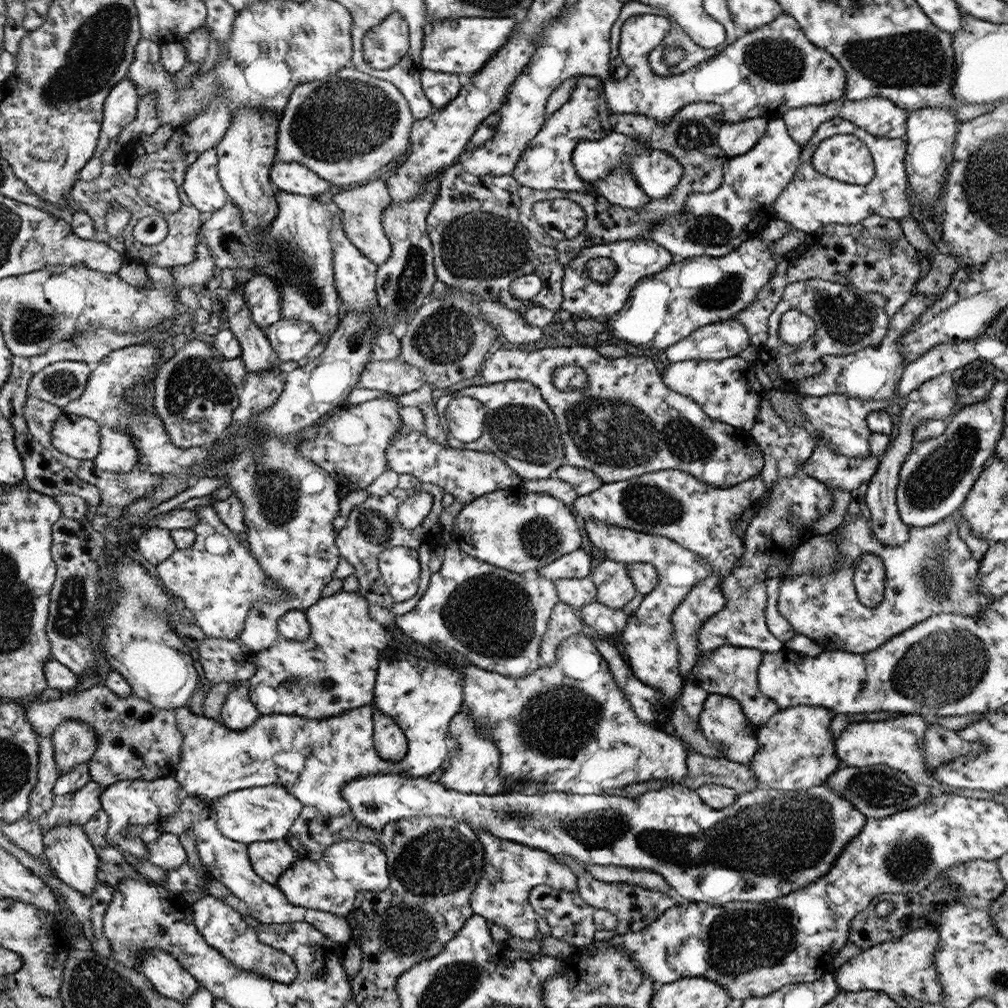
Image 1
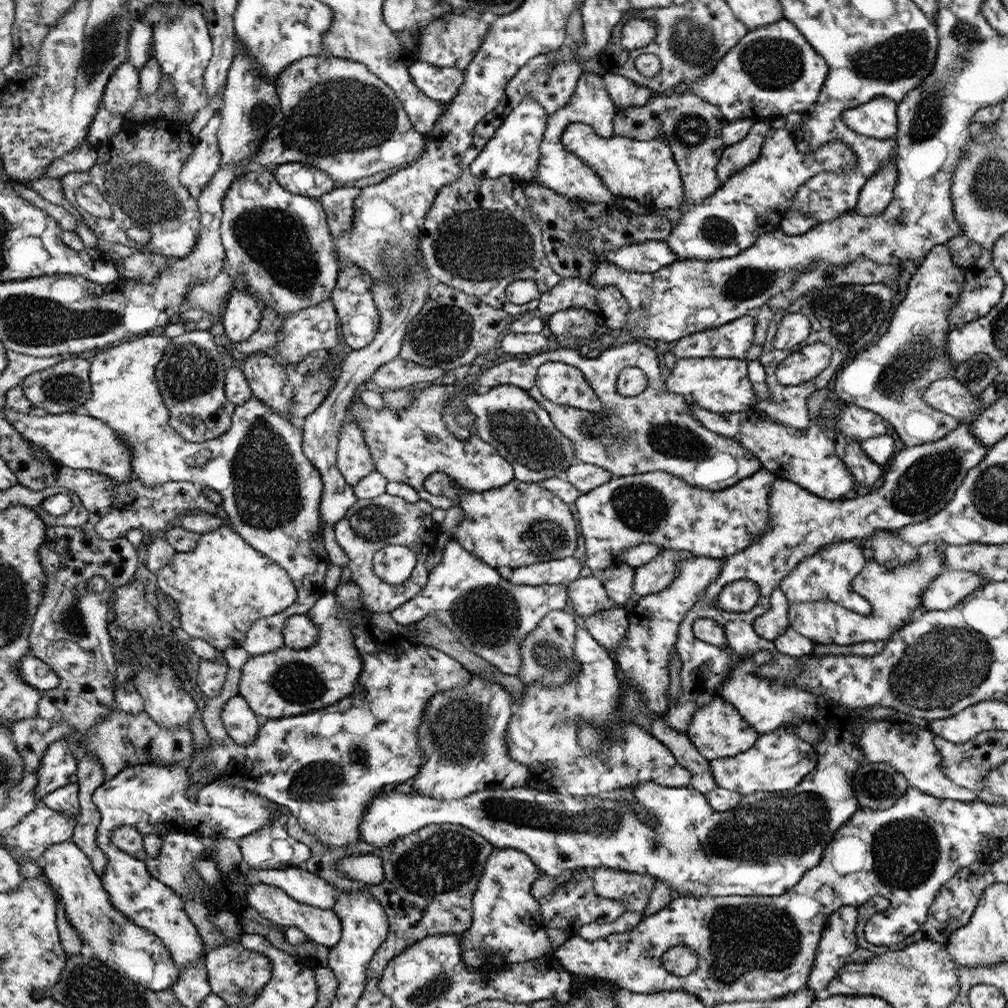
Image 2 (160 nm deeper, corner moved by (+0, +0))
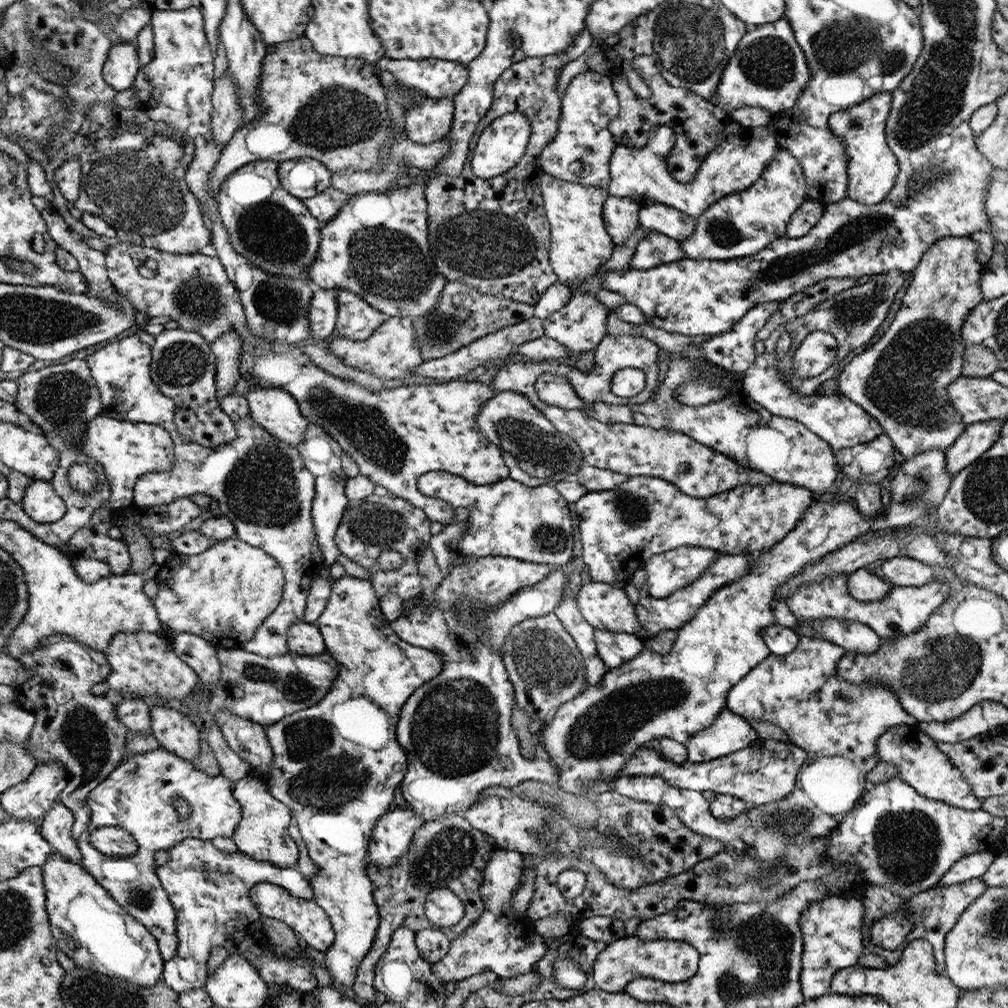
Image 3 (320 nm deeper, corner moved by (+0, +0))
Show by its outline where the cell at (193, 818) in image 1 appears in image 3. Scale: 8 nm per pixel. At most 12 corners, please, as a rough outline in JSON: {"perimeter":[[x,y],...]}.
{"perimeter":[[260,882],[248,897],[287,924],[313,954],[336,940],[327,911],[285,887]]}

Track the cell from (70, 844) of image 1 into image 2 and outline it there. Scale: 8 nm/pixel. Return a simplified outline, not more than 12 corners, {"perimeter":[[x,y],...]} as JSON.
{"perimeter":[[73,840],[43,863],[86,951],[149,990],[181,980]]}

